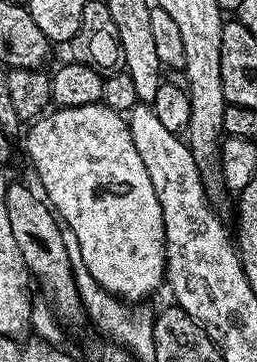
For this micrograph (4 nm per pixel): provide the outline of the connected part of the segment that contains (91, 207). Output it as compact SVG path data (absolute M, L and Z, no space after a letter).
M93 103L92 105L80 105L79 107L59 107L53 112L55 115L50 116L50 113L43 114L41 117L35 118L29 124L30 132L26 135L26 155L30 158L30 163L34 166L34 171L38 174L38 183L42 186L41 194L44 196L45 202L49 203L51 208L56 212L59 220L64 224L65 230L76 237L76 241L80 241L80 257L84 257L84 265L88 269L88 273L102 286L107 293L117 297L122 301L146 301L150 298L149 295L157 289L158 286L163 286L166 278L166 234L164 233L164 217L160 209L160 201L156 197L156 189L152 189L152 180L148 178L148 169L144 169L144 161L140 161L140 153L136 153L136 145L132 145L132 133L130 132L130 124L124 118L121 110L106 106L105 103Z

